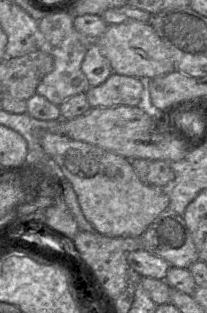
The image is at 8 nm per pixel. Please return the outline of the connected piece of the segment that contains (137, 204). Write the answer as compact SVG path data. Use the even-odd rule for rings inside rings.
M46 132L41 145L45 153L52 158L72 185L81 210L95 231L107 237L140 237L153 220L165 211L170 203L163 187L147 185L137 177L131 161L86 142L73 140L61 132Z

